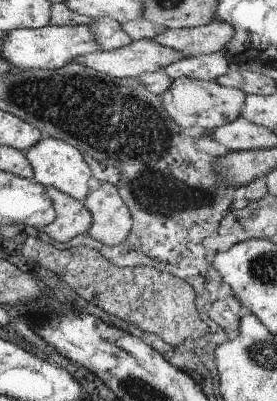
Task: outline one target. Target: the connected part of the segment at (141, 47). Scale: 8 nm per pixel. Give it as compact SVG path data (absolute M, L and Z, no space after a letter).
M134 40L128 46L116 50L92 52L76 56L73 62L88 66L112 77L140 77L146 72L154 73L168 64L185 58L182 52L164 48L154 40Z

